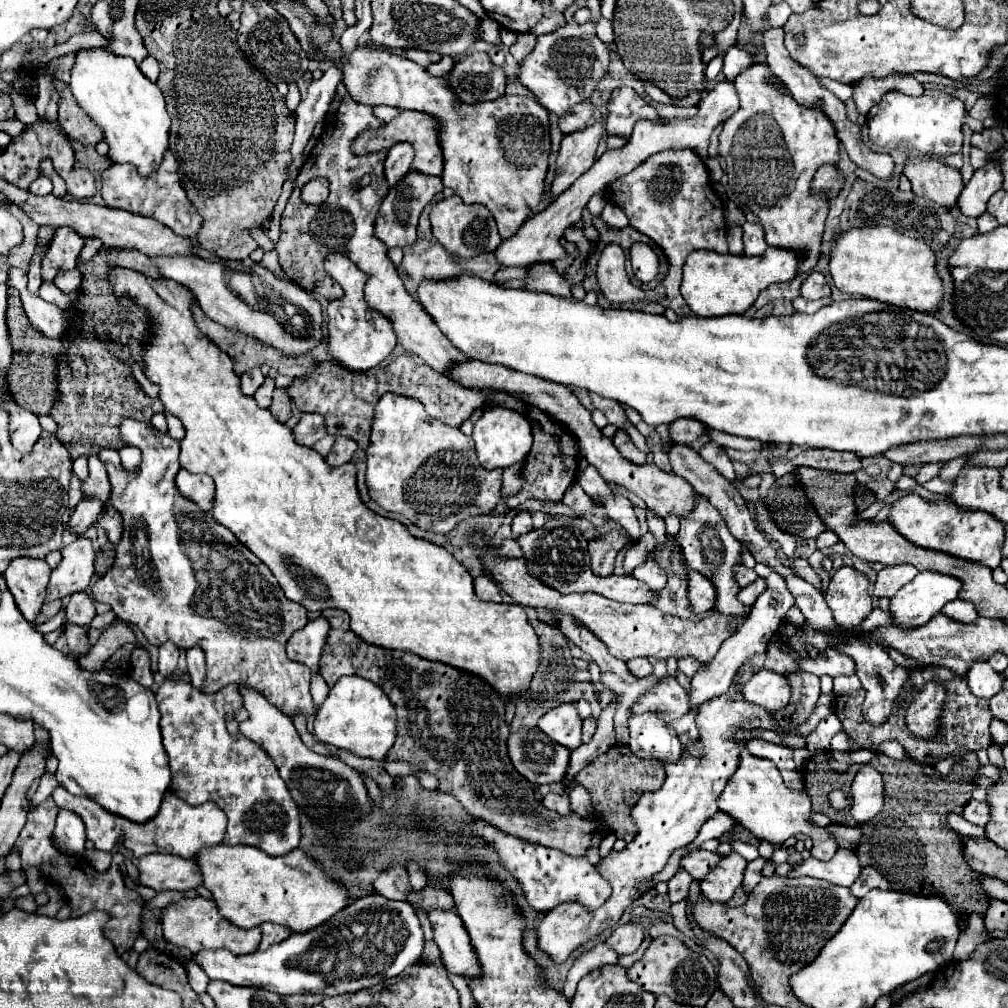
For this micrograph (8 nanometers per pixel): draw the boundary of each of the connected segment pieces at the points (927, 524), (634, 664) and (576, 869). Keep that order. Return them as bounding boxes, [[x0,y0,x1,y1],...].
[[887,494,1005,568],[627,658,653,676],[471,818,611,910]]

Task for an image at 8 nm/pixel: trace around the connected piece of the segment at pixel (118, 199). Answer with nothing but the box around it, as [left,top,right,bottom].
[101,150,203,238]

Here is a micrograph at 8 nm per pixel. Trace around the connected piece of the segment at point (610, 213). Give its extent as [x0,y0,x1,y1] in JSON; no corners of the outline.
[601,202,629,228]

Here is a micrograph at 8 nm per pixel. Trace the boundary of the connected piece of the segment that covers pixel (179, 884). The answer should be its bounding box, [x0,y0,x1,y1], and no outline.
[139,854,203,892]

